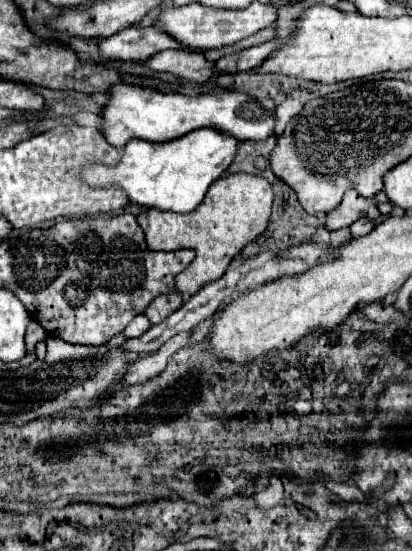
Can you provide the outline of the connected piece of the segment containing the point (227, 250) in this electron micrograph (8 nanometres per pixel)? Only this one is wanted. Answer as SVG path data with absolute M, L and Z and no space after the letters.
M229 173L215 183L211 183L201 205L191 213L171 213L145 209L137 221L145 231L145 241L151 251L177 251L193 247L197 251L195 259L203 259L203 271L195 265L189 265L183 275L183 285L195 285L195 293L201 285L211 283L227 271L229 263L241 253L241 249L259 237L269 221L273 203L271 183L261 175L247 173Z

